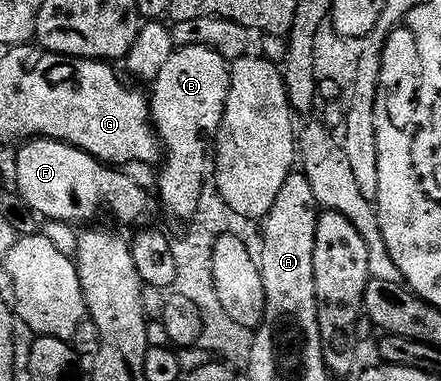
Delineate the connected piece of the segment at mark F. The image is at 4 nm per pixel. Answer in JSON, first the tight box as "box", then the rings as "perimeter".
{"box":[17,138,150,225],"perimeter":[[[34,138],[24,145],[25,148],[17,156],[17,188],[20,199],[25,199],[35,211],[49,220],[62,220],[65,224],[84,225],[85,218],[91,222],[104,208],[110,208],[117,220],[125,224],[133,224],[149,208],[150,193],[138,186],[136,179],[129,176],[128,171],[118,170],[116,167],[102,164],[91,154],[87,154],[78,148],[72,148],[69,144],[60,144],[57,140]]]}

